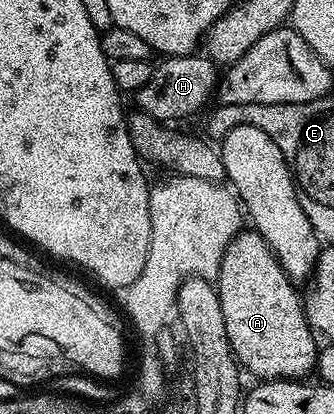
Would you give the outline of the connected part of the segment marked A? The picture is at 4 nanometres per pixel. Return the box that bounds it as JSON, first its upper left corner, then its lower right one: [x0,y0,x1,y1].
[214,228,318,380]

